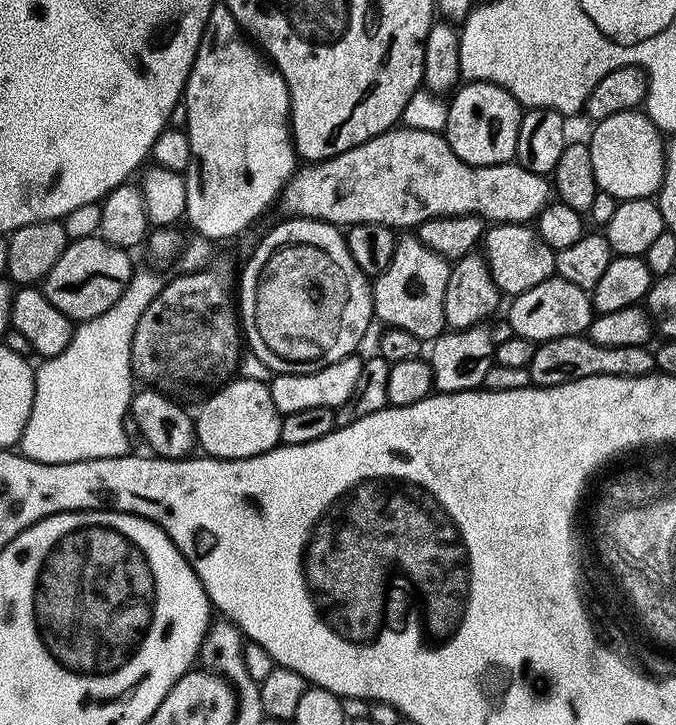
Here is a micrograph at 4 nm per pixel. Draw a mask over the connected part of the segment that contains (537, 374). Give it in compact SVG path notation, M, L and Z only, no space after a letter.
M584 334L554 338L537 343L528 367L529 378L535 387L545 388L591 376L649 376L657 371L658 356L652 350L648 346L598 346Z

